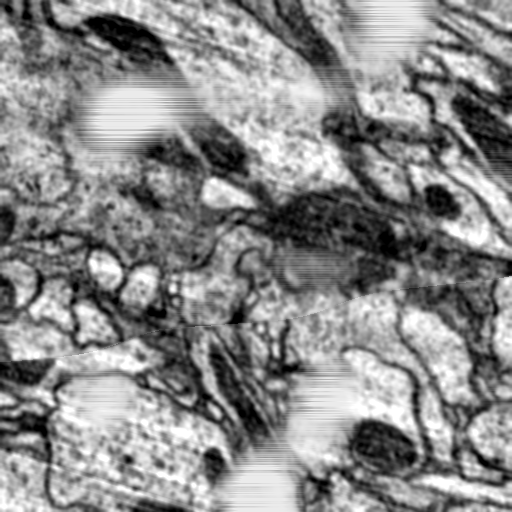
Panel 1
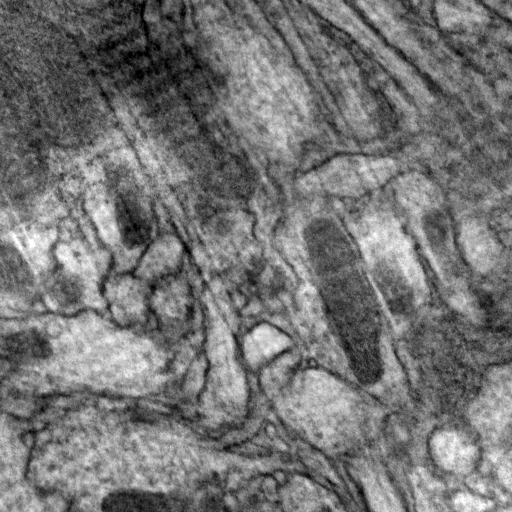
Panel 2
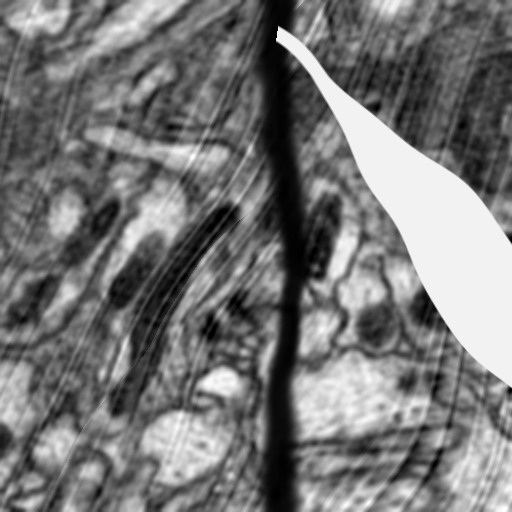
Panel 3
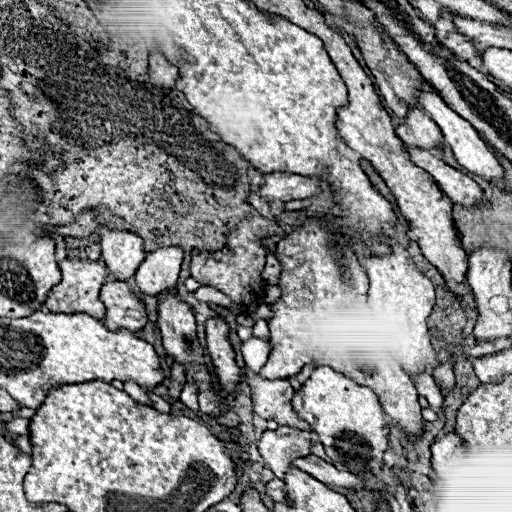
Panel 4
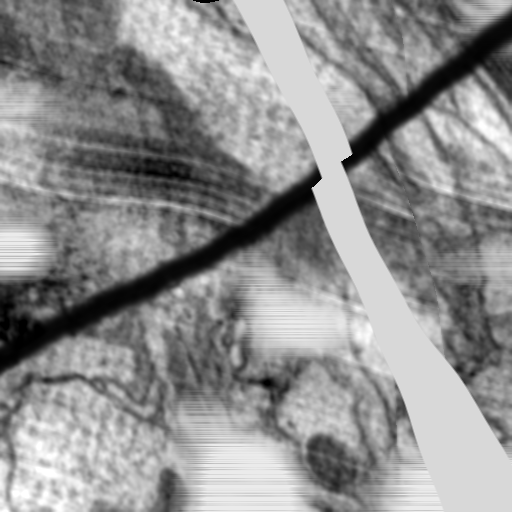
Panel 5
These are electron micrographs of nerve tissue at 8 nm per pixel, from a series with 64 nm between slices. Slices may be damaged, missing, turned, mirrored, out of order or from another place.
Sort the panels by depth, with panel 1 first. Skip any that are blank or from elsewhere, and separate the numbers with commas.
1, 5, 4, 2, 3

